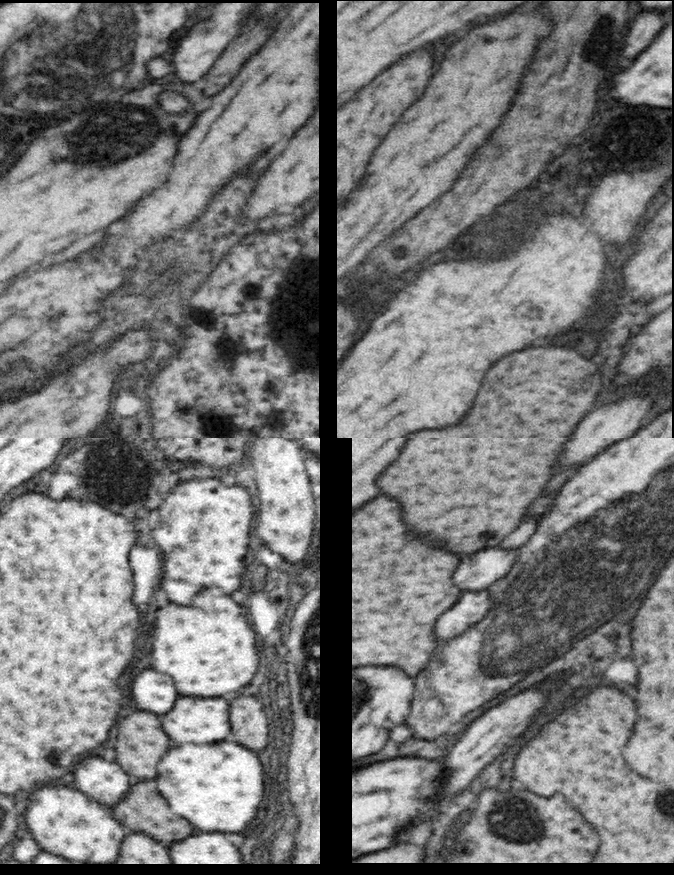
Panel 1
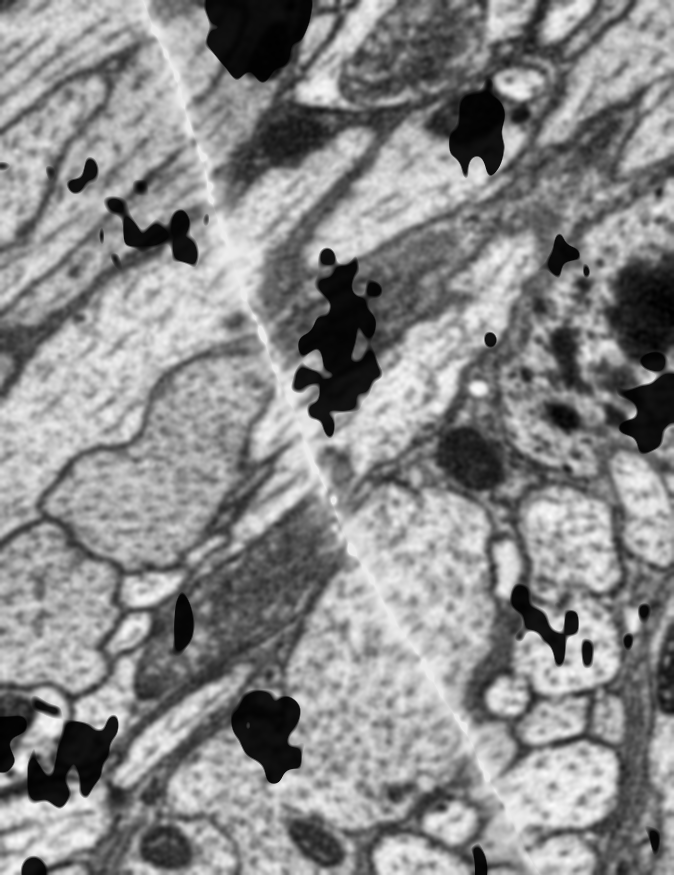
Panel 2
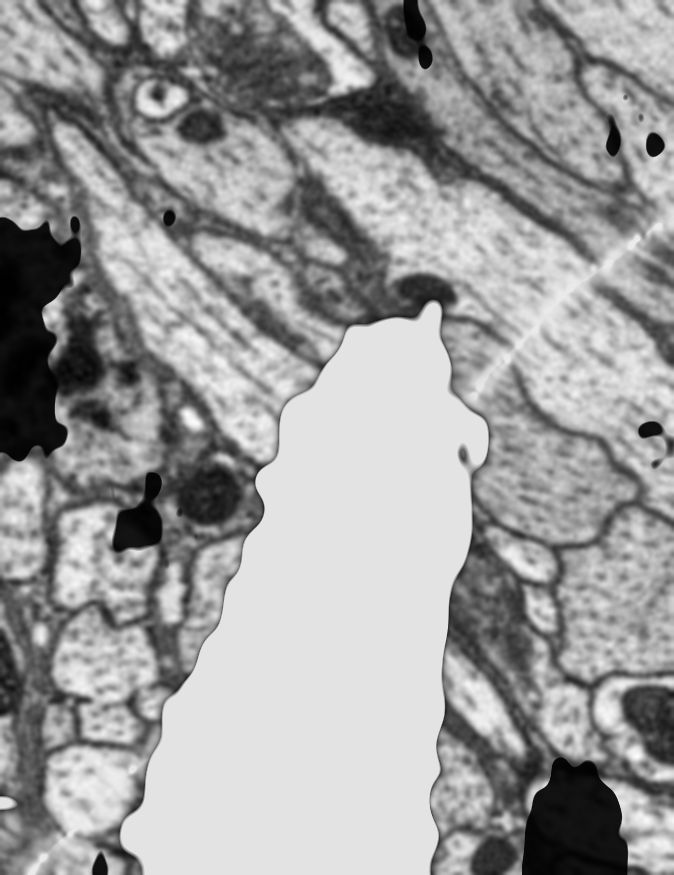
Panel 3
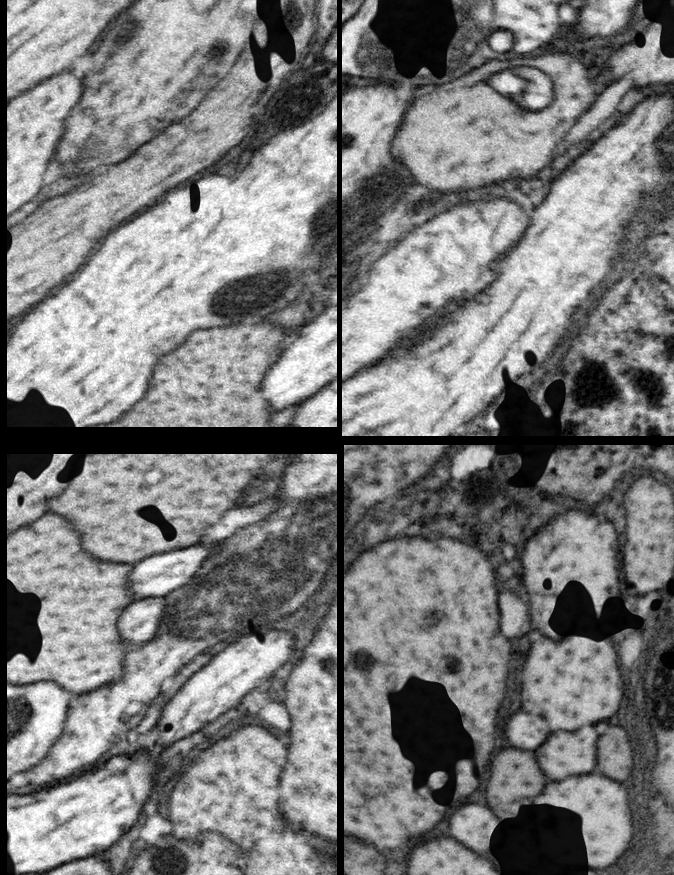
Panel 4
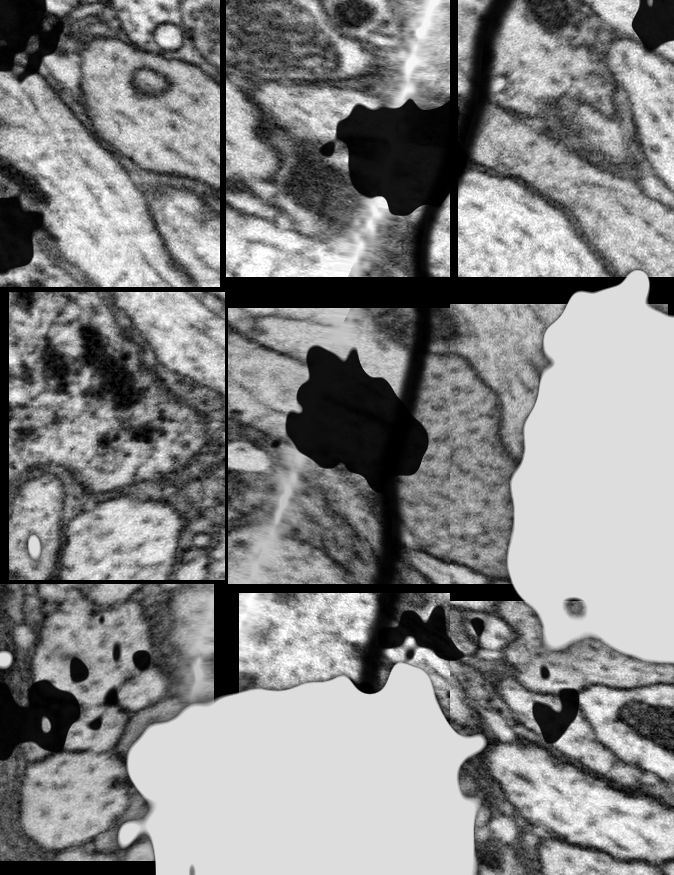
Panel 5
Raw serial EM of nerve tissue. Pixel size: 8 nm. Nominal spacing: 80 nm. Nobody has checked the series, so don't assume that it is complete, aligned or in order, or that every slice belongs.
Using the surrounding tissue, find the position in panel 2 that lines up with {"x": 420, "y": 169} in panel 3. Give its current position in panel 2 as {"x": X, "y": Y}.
{"x": 250, "y": 182}

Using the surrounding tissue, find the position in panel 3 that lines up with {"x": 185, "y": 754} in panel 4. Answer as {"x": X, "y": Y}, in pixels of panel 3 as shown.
{"x": 478, "y": 748}

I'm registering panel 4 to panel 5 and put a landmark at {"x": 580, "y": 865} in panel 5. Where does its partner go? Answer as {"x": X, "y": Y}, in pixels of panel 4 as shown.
{"x": 81, "y": 871}

